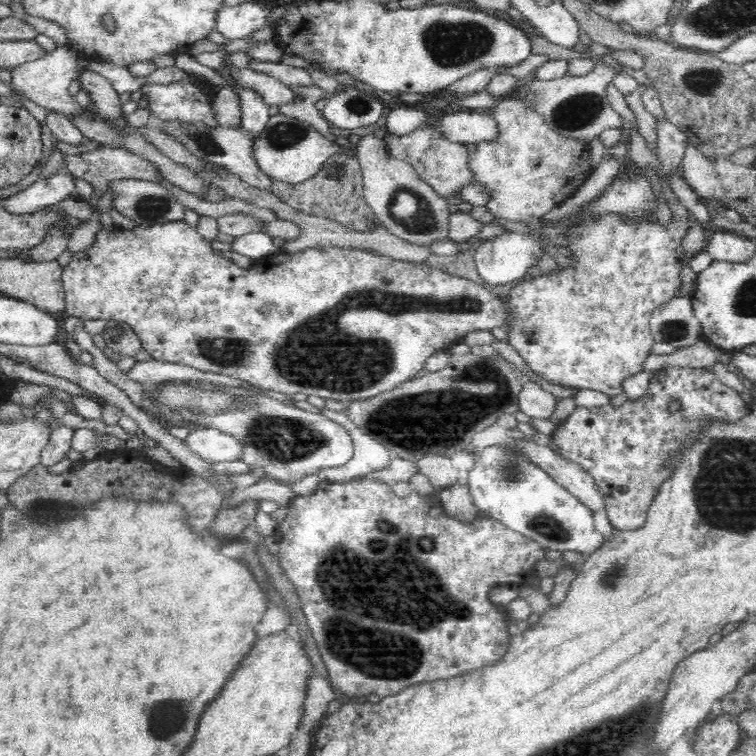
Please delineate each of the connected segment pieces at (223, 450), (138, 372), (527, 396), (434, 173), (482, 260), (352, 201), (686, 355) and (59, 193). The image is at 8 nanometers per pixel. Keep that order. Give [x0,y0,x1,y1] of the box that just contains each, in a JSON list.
[[184,429,242,463],[123,359,248,388],[518,380,558,419],[383,125,474,197],[474,232,545,286],[270,153,383,233],[641,340,733,371],[1,171,76,214]]

